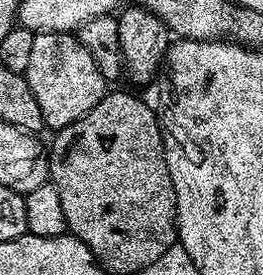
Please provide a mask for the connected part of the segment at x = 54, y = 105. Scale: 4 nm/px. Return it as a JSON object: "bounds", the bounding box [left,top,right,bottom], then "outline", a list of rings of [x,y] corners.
{"bounds":[25,34,108,132],"outline":[[[35,34],[32,40],[32,56],[25,72],[28,80],[28,88],[32,88],[32,96],[36,96],[36,104],[40,104],[40,116],[43,123],[47,127],[51,126],[51,131],[57,132],[63,130],[68,124],[72,124],[76,120],[80,120],[80,116],[84,116],[92,108],[96,108],[96,104],[100,104],[100,100],[108,93],[108,83],[106,77],[100,72],[100,68],[96,64],[96,60],[92,60],[92,52],[88,52],[88,48],[84,48],[84,44],[80,44],[80,40],[73,34]]]}

